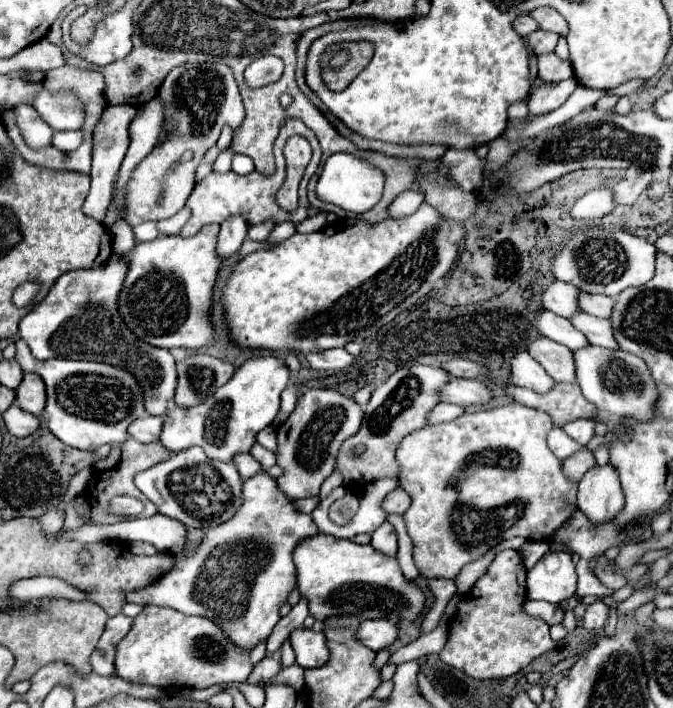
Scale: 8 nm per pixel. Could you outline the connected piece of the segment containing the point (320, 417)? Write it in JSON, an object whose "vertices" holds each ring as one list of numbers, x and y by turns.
{"vertices":[[308,389,302,393,292,415,278,427,276,459,284,469,284,475,278,477,280,489,292,499,318,496,320,485,334,471,340,445,360,429,362,415,364,411,352,397,334,389]]}

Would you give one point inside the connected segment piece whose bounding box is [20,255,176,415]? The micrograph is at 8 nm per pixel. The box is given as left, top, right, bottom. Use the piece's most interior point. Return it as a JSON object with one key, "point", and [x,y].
{"point":[78,319]}

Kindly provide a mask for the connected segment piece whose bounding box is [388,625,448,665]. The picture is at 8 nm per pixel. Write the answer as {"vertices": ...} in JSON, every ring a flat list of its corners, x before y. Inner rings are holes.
{"vertices":[[442,625,442,627,436,627,432,633,428,635,420,635,414,643,408,643,404,647,400,647,398,651,394,651,388,659,388,663,392,665,400,665,400,663,406,663,406,661,412,661,412,659,418,659,426,653,438,653,448,641,448,625]]}

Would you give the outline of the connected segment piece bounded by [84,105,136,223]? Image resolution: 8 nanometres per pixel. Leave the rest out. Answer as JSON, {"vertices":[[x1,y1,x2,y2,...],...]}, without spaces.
{"vertices":[[108,105,98,121,98,125,94,127,94,151,92,151,92,187,90,187,90,193,84,201,84,215,104,223,104,217,106,217,106,209,110,205,110,199,112,199,112,185,114,185,114,179,118,175,118,169,120,169,120,163,126,155,126,149,128,149,128,125,130,121,134,119,136,115,136,107,132,105]]}

